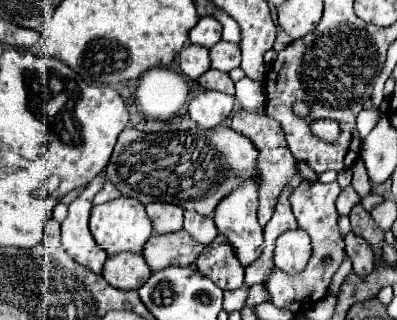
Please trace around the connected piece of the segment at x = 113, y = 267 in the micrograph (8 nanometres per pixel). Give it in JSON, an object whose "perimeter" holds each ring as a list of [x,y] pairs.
{"perimeter":[[[141,254],[109,256],[103,268],[103,278],[119,290],[137,290],[151,276],[151,270]]]}

